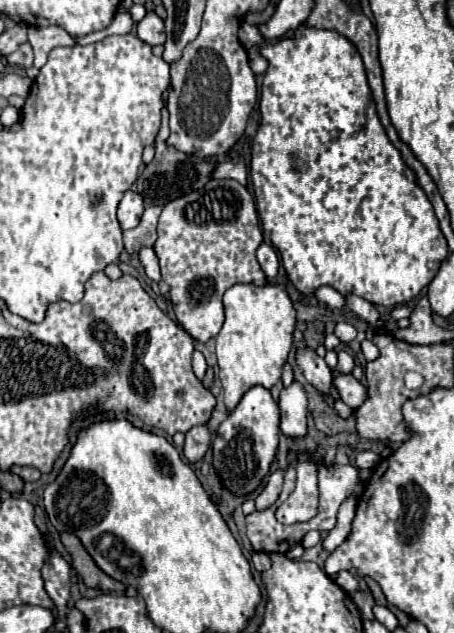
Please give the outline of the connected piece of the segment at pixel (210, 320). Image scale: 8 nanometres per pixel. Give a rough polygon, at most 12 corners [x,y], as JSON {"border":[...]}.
{"border":[[212,179],[164,205],[154,243],[182,327],[206,343],[222,295],[266,285],[254,197]]}

